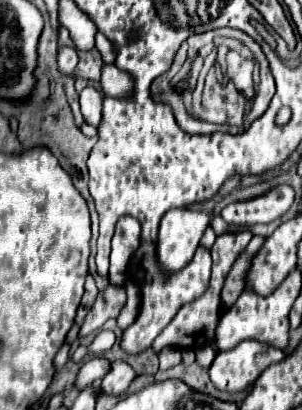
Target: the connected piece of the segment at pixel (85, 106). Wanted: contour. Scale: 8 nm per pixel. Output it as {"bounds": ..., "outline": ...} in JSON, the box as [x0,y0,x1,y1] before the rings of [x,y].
{"bounds":[80,87,102,125],"outline":[[[86,87],[80,93],[80,109],[82,109],[82,115],[84,115],[86,123],[92,123],[92,125],[100,123],[102,99],[100,99],[100,95],[98,95],[98,91],[94,87]]]}

